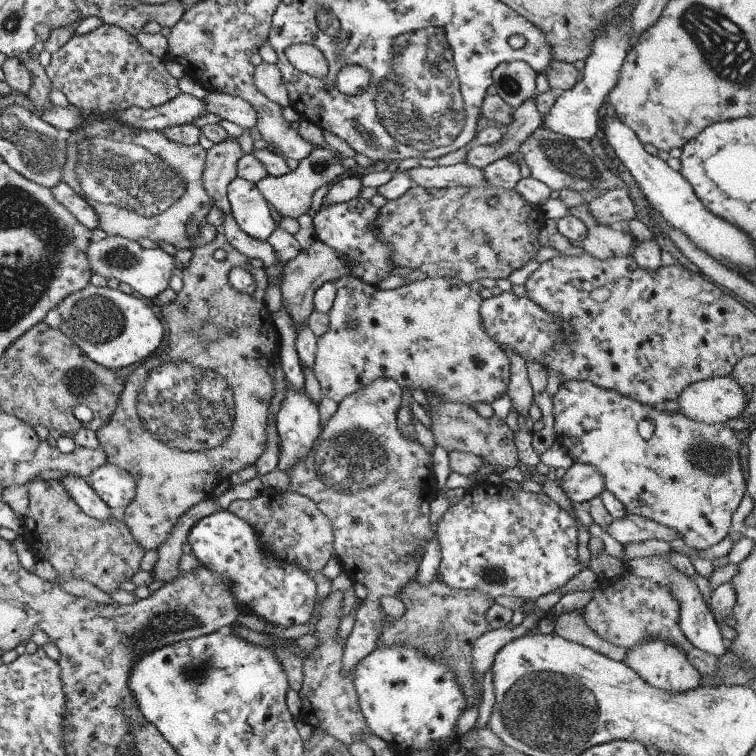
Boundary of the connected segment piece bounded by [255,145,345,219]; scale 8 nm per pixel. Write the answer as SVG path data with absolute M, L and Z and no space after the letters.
M327 145L315 147L307 158L298 160L297 168L294 171L289 171L287 174L278 177L265 175L255 183L255 188L267 201L267 204L271 204L275 208L279 217L296 219L297 216L305 214L307 209L312 206L311 197L316 193L317 188L325 187L336 181L338 176L345 171L339 161L340 157L339 152Z

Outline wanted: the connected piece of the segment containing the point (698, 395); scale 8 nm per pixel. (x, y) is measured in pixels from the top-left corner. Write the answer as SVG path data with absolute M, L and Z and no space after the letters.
M719 376L691 383L677 396L677 412L705 424L723 424L741 414L747 406L745 392L731 376Z

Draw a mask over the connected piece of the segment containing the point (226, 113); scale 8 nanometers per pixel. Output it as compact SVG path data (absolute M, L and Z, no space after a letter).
M209 91L201 98L205 104L205 112L214 114L222 120L229 120L243 129L255 123L255 110L241 98L217 91Z

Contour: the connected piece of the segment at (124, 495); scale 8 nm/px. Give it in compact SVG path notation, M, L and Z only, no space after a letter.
M105 463L89 474L89 488L116 514L124 512L135 494L133 478L118 466Z

